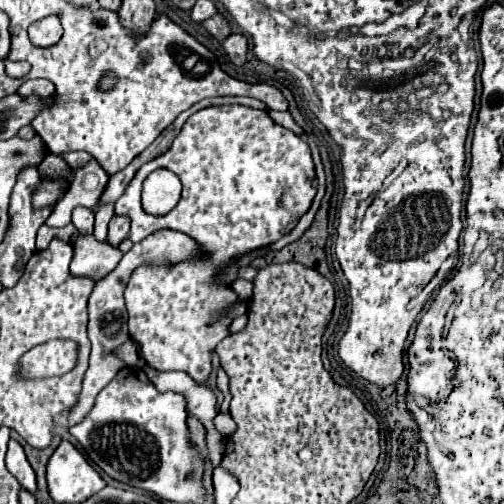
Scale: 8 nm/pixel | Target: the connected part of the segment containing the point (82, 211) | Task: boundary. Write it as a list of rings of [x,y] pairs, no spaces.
[[[75,207],[73,209],[73,223],[79,223],[81,235],[93,233],[93,211],[89,211],[85,207]]]

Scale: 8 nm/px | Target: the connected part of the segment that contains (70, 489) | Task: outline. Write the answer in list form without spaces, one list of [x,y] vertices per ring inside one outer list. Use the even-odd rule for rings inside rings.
[[[61,441],[49,459],[47,483],[55,503],[87,501],[107,485],[69,441]]]

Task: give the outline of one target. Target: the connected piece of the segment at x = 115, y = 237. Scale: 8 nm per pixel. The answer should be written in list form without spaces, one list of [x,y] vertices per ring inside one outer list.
[[[113,215],[113,219],[109,221],[109,237],[107,241],[111,245],[119,245],[130,230],[130,219],[125,215]]]

